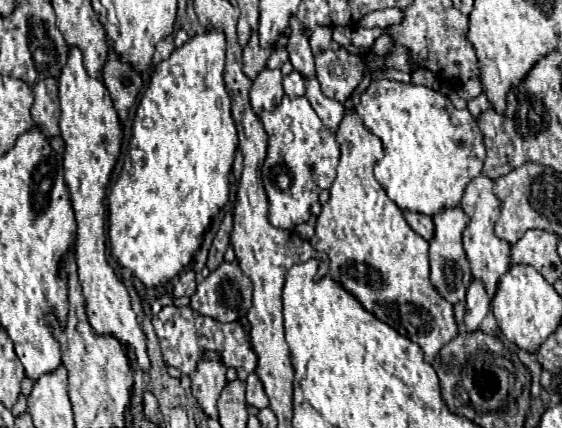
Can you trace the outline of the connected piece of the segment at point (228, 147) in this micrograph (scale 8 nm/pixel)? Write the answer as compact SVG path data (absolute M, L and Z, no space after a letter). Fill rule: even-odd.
M222 30L194 36L156 66L148 90L138 104L130 148L140 148L144 160L132 160L128 154L124 172L108 194L108 238L112 258L120 266L130 268L134 278L146 288L172 280L192 262L206 228L228 202L228 174L238 148L238 136L230 114L230 96L222 80L225 59L226 39ZM174 67L180 67L180 72L172 72Z

